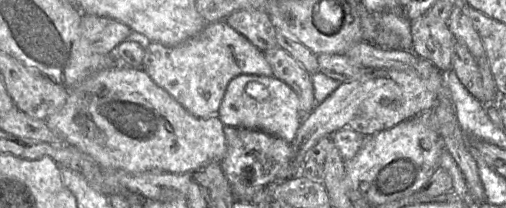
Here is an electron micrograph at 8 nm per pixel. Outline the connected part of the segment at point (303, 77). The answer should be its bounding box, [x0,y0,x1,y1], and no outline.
[264,46,317,122]

